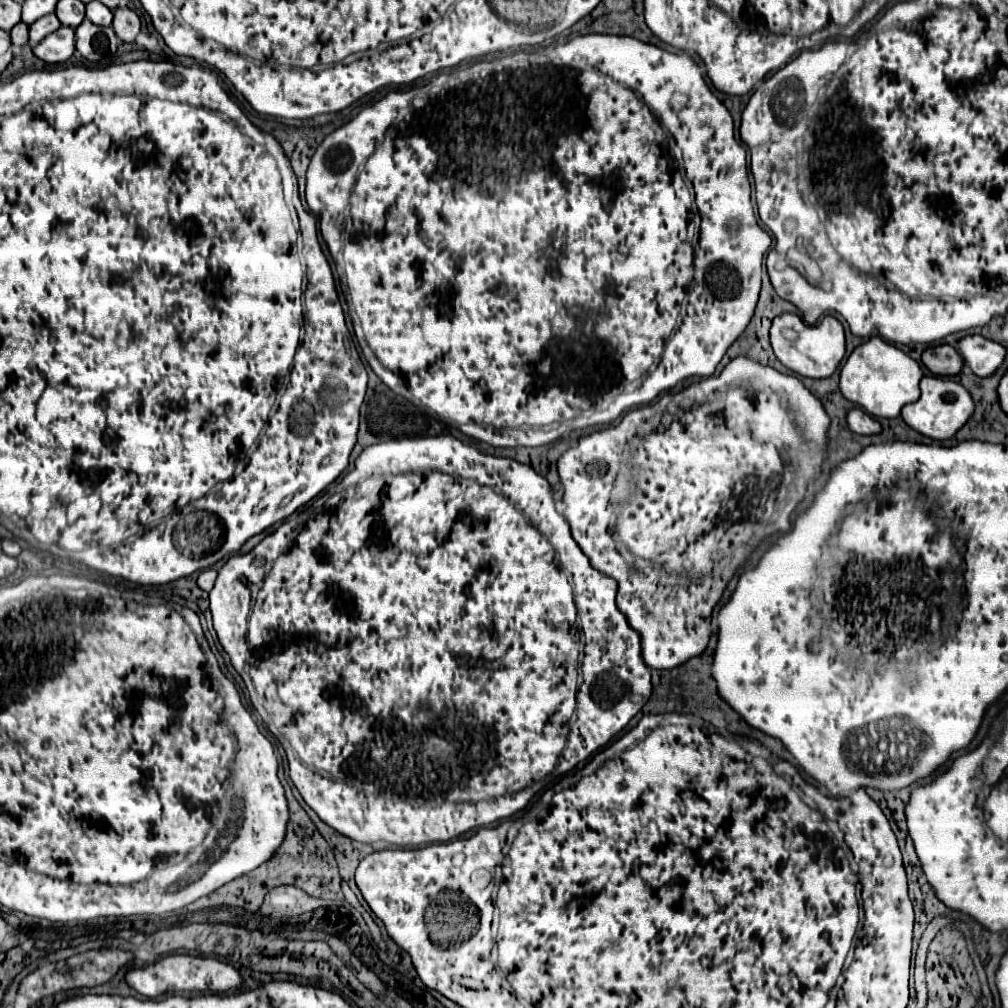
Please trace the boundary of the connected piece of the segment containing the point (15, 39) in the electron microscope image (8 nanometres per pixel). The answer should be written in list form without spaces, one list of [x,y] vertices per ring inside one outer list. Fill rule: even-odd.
[[[17,23],[13,29],[11,29],[11,43],[15,45],[15,47],[23,47],[27,41],[29,41],[29,35],[27,35],[27,25],[25,23]]]

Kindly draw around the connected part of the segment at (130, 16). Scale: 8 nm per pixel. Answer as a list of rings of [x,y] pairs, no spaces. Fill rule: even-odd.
[[[117,7],[113,11],[113,29],[119,39],[131,43],[141,31],[141,21],[129,7]]]

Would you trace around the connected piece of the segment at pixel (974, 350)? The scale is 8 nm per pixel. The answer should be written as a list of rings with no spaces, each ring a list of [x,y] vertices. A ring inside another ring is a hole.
[[[965,335],[957,341],[957,351],[965,365],[979,377],[991,375],[1005,359],[1005,347],[983,335]]]

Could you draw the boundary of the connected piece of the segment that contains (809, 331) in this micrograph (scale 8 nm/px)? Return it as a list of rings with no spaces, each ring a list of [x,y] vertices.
[[[783,313],[773,319],[771,331],[771,347],[775,351],[775,357],[793,373],[801,377],[813,377],[813,379],[825,379],[833,375],[841,359],[845,357],[845,333],[843,325],[833,317],[825,315],[815,325],[807,325],[801,315],[797,313]]]

